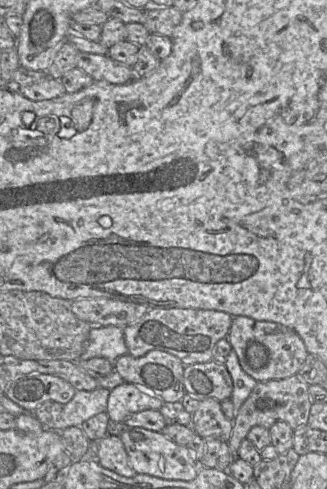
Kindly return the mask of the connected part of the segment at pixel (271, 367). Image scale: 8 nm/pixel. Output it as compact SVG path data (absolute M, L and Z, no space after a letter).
M233 316L226 339L236 353L245 373L257 382L285 379L297 375L309 352L302 338L283 324L257 320L249 316Z

